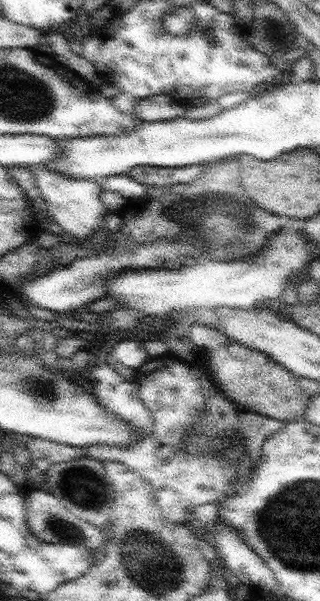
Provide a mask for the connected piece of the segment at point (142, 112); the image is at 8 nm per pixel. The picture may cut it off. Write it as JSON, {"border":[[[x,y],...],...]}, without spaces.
{"border":[[[160,94],[141,99],[136,109],[137,116],[142,121],[154,123],[184,117],[188,106],[168,94]]]}

